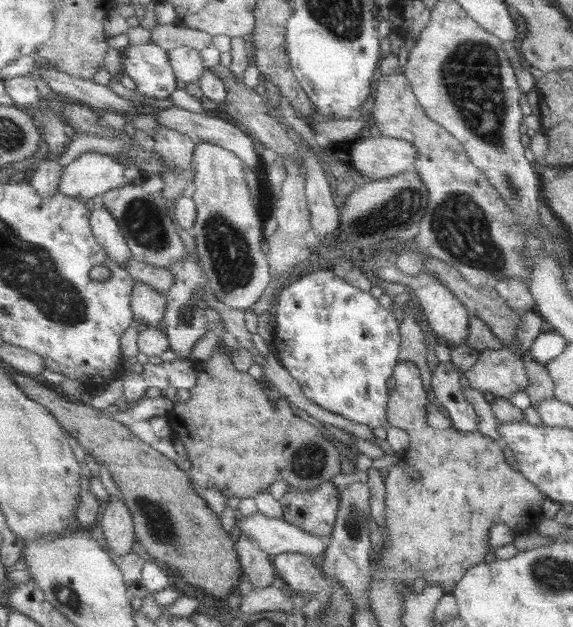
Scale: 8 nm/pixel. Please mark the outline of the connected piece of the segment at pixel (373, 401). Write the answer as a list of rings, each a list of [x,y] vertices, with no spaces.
[[[333,269],[295,277],[276,297],[276,315],[270,336],[274,352],[289,373],[300,383],[305,395],[349,421],[369,427],[388,427],[389,379],[400,362],[402,337],[400,318],[385,309],[377,298],[338,277]]]

